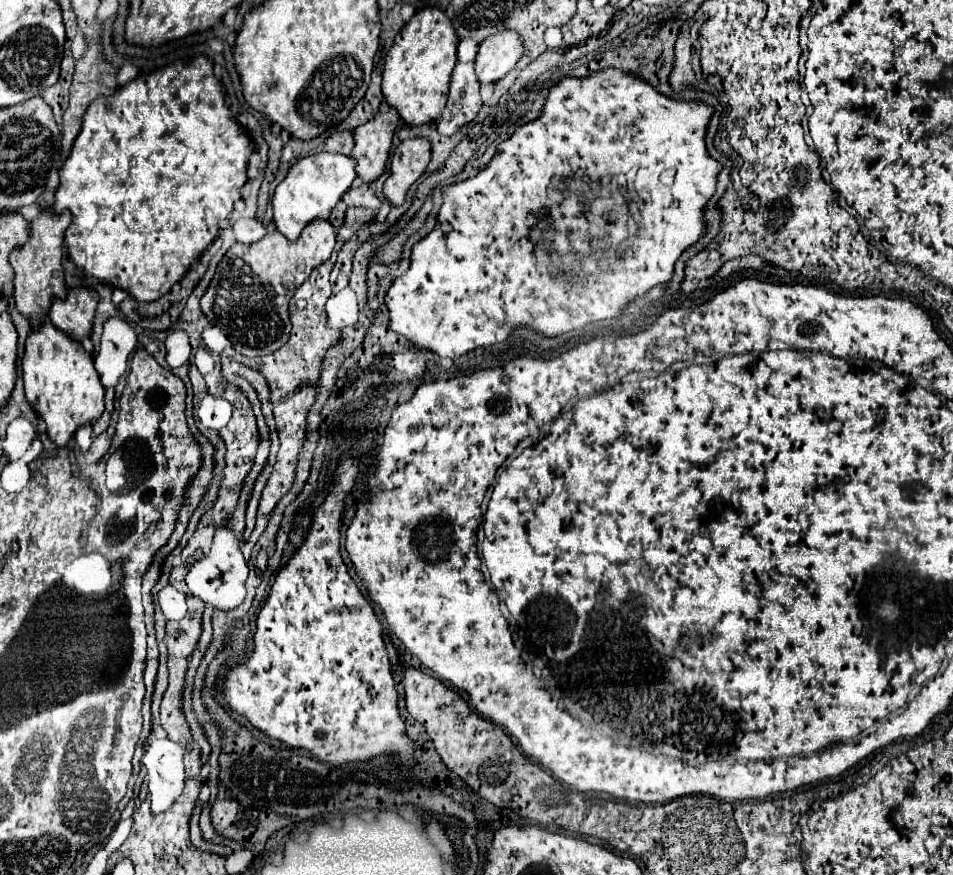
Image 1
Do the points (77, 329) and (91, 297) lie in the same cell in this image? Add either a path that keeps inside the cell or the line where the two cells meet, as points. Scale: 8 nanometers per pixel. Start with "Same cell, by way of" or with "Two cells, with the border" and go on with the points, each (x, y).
Same cell, by way of (89, 314)

